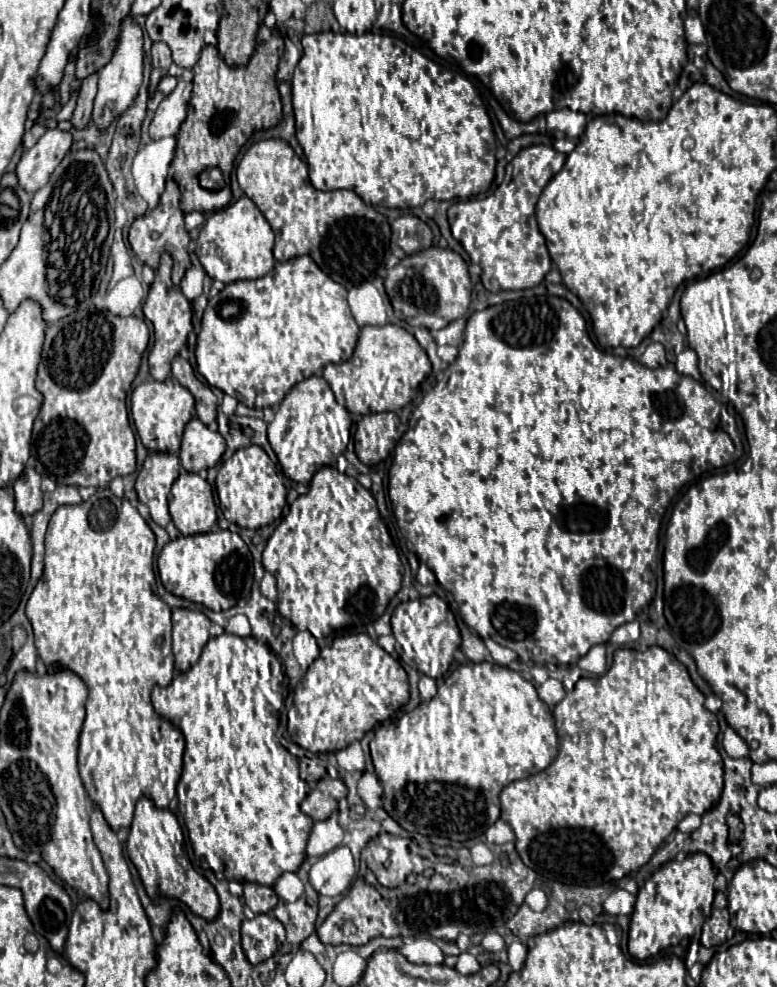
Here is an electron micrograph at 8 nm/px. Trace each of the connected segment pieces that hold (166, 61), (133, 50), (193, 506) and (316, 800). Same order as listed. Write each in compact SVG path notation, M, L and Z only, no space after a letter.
M153 43L151 49L151 83L149 83L149 99L155 95L159 81L167 75L171 65L171 51L165 43Z
M127 15L121 21L113 57L99 71L99 91L97 91L95 109L93 109L93 121L97 123L99 129L105 129L115 117L119 117L127 107L133 105L139 93L141 81L143 81L143 29L137 25L137 21L131 15Z
M183 471L169 493L169 513L183 535L211 531L217 521L217 507L209 483L195 473Z
M323 778L305 797L305 801L301 803L301 809L313 821L321 821L321 819L327 819L333 811L337 811L339 800L346 794L347 787L341 779Z

